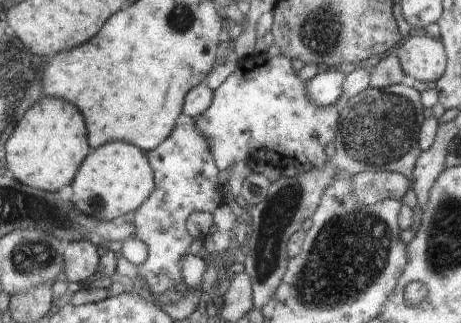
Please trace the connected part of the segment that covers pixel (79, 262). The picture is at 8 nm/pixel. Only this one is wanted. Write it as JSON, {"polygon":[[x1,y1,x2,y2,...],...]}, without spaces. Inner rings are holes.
{"polygon":[[88,238,66,244,63,258,63,271,70,283,90,279,100,265,96,245]]}

